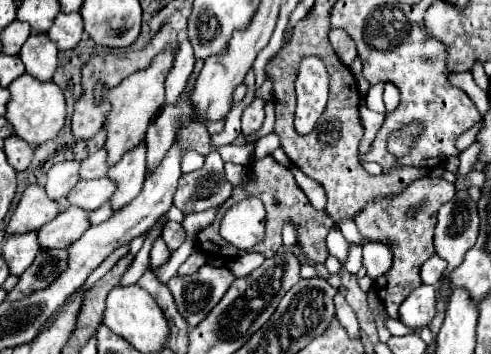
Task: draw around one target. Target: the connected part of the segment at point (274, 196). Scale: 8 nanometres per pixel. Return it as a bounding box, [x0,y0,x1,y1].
[251,155,333,263]

